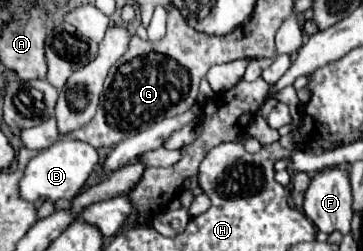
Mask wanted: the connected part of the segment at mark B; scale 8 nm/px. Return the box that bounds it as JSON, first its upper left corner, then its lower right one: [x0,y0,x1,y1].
[19,139,97,201]

